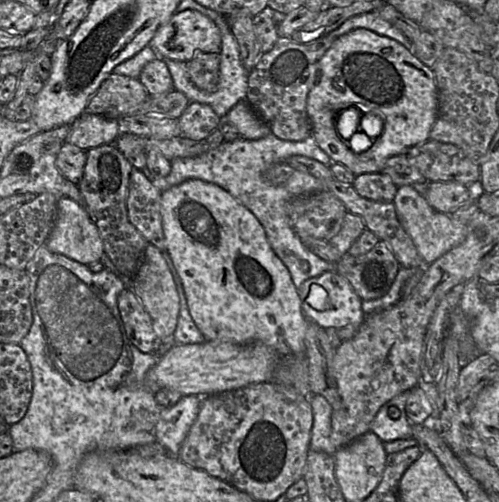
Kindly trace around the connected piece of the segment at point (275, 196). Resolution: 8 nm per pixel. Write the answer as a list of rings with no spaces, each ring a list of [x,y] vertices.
[[[270,134],[257,140],[238,138],[232,142],[224,141],[220,146],[209,148],[197,157],[173,159],[169,175],[161,178],[154,177],[151,183],[160,192],[191,179],[200,179],[225,189],[261,223],[273,251],[287,267],[295,287],[299,289],[310,278],[324,272],[336,271],[336,264],[321,259],[302,243],[297,233],[288,224],[287,210],[290,209],[290,202],[294,196],[284,185],[274,185],[266,179],[266,171],[271,165],[283,163],[293,155],[303,155],[329,167],[337,163],[318,146],[313,136],[303,141],[286,141]]]

